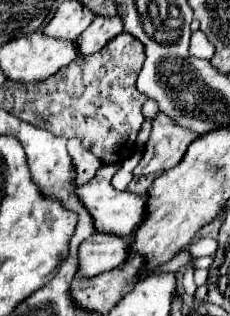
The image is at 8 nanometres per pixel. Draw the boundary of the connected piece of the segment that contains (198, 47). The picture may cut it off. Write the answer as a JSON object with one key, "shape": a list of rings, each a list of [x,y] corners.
{"shape":[[[200,30],[192,34],[192,56],[206,58],[206,60],[210,60],[214,56],[214,46],[206,38],[206,34],[200,32]]]}

